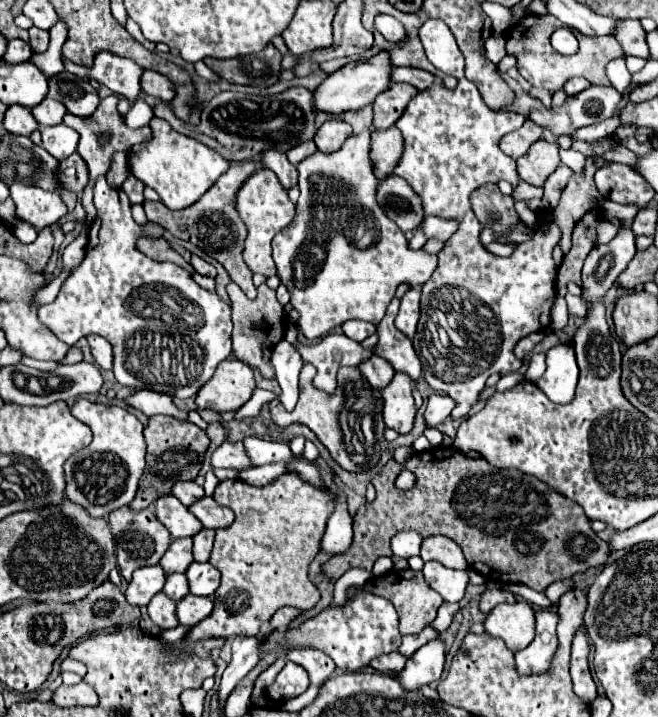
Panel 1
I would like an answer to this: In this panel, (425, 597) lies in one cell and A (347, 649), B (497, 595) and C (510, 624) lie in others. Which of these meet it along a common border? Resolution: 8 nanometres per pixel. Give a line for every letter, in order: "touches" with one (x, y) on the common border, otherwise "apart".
A: touches (392, 606)
B: apart
C: apart

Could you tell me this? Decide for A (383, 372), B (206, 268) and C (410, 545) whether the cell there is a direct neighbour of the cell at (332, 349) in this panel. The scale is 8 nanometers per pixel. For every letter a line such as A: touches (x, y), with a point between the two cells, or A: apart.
A: touches (366, 359)
B: apart
C: apart

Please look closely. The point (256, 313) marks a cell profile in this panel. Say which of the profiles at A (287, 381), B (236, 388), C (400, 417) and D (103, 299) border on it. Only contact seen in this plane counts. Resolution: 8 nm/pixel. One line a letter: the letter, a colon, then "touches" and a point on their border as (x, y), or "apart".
A: touches (273, 367)
B: touches (245, 363)
C: apart
D: touches (232, 329)

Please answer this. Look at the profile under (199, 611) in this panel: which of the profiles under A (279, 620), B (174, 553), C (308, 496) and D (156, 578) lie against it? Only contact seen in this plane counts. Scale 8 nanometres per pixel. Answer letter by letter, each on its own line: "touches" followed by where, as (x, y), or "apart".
A: apart
B: apart
C: touches (204, 618)
D: apart

